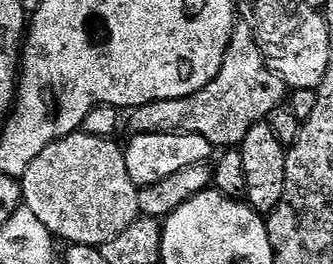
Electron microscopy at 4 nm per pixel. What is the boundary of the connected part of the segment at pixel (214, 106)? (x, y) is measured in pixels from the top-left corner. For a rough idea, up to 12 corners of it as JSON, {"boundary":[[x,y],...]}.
{"boundary":[[253,39],[212,82],[133,109],[134,134],[241,145],[287,99]]}

